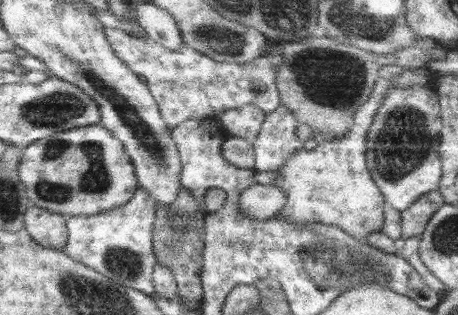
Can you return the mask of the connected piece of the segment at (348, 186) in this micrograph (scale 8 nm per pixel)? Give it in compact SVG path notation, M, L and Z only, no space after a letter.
M426 68L406 69L400 76L391 79L379 78L371 96L358 107L353 119L353 126L346 136L326 141L314 150L304 148L292 153L278 171L274 186L286 193L286 206L277 216L293 224L318 222L331 224L345 230L358 240L366 239L371 232L380 231L384 222L384 204L382 192L371 177L366 164L366 140L374 115L382 106L386 94L392 88L412 88L412 86L430 86L434 82L433 74Z

